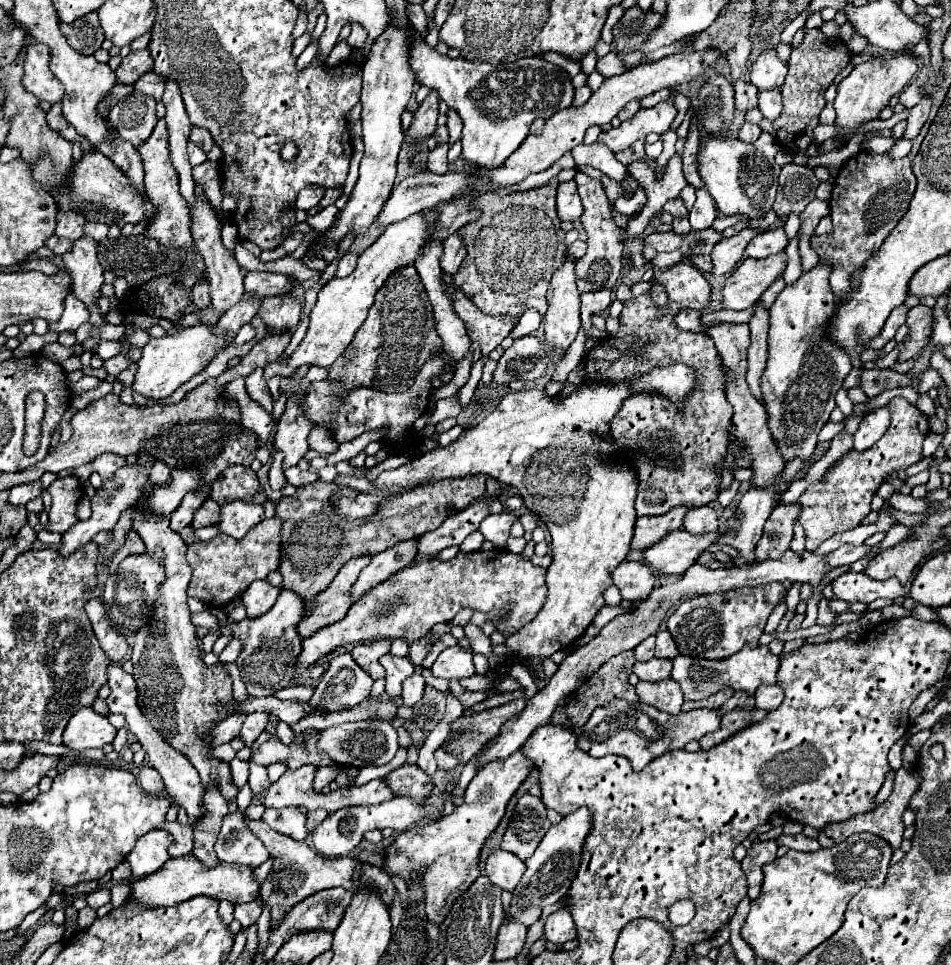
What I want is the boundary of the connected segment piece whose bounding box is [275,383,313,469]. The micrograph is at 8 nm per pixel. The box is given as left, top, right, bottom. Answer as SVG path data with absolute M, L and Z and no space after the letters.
M303 385L289 401L287 407L277 423L277 435L275 435L275 447L285 453L283 469L289 469L303 459L303 455L309 451L307 437L313 429L313 423L309 417L305 417L305 411L301 409L305 395L309 393L311 385Z

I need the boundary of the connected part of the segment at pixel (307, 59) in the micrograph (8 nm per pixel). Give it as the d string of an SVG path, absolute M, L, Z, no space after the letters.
M313 41L309 43L306 49L302 52L302 54L297 58L296 67L300 71L307 67L310 62L313 60L317 53L317 41Z

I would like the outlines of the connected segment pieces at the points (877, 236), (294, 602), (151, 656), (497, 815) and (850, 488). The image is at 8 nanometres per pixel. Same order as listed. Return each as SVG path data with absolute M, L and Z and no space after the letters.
M861 151L845 161L839 169L829 199L833 229L827 235L811 237L811 247L817 251L821 263L831 265L829 281L837 303L845 301L851 293L853 273L867 263L867 259L881 247L889 231L909 209L915 183L917 181L911 171L911 161L907 157L893 161L887 153L871 155Z
M281 589L277 603L261 619L243 619L241 623L229 623L233 635L243 641L243 651L237 659L241 679L247 693L253 697L267 697L283 687L289 687L293 679L293 669L297 655L301 653L301 637L297 633L297 623L305 611L305 601L293 589Z
M135 509L133 529L141 535L147 551L163 547L167 575L159 587L153 615L149 623L137 631L133 643L131 661L135 667L133 677L137 683L137 703L149 723L165 737L165 741L175 751L183 753L199 771L201 785L207 787L211 781L215 781L221 789L221 795L227 799L227 803L231 803L237 797L237 787L233 785L229 763L211 757L213 745L209 733L219 721L227 719L235 711L231 697L233 681L221 663L207 667L201 659L199 637L195 635L195 625L191 623L187 605L187 589L192 575L192 569L185 561L187 545L181 535L169 527L169 517L165 515L157 517Z
M521 749L511 753L507 759L485 763L469 783L465 791L465 803L461 807L455 807L453 815L403 831L389 847L383 863L389 873L407 879L409 873L425 871L423 883L427 893L427 917L431 923L439 925L453 905L451 899L463 895L467 887L479 877L477 863L481 847L501 823L509 799L517 793L533 767L535 765L521 753Z
M895 397L889 401L891 425L887 433L865 451L849 451L841 459L837 459L831 467L827 467L821 477L821 485L809 485L799 497L801 513L797 521L805 529L807 551L815 551L825 539L835 533L849 531L857 527L871 511L871 499L879 485L887 479L887 475L900 469L905 470L921 459L921 451L926 433L921 431L921 425L928 425L926 416L915 409L907 399Z

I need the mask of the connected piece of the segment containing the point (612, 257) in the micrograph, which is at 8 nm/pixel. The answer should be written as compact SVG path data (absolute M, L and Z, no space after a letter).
M577 171L575 183L577 183L577 191L581 195L583 209L585 209L579 221L583 223L583 229L587 233L587 253L581 259L577 259L577 263L575 263L577 289L581 293L599 291L599 289L613 289L619 275L621 275L621 253L623 253L621 231L623 231L623 227L619 227L613 221L611 203L607 199L605 187L603 187L603 183L599 179L591 179L591 177L583 175L581 171Z

